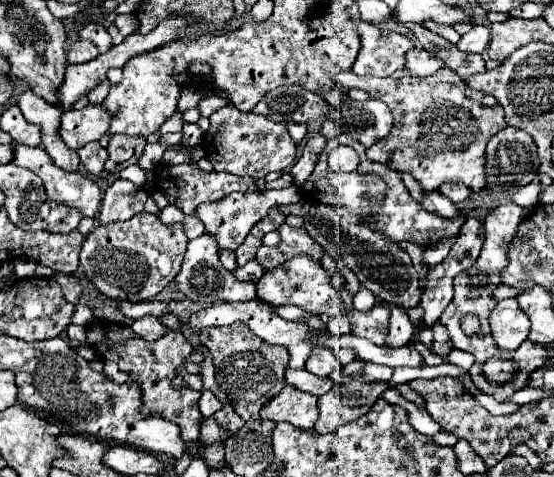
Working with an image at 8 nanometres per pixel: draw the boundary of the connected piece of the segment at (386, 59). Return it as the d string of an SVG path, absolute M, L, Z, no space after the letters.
M360 21L358 35L360 53L352 65L352 71L360 75L392 75L394 71L402 69L404 53L414 47L410 37L390 29L380 29L378 25L366 21Z

